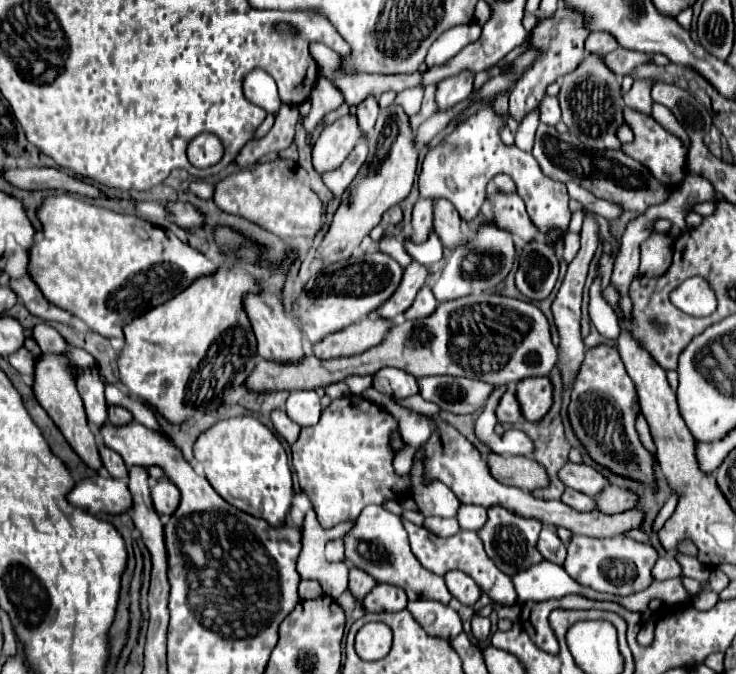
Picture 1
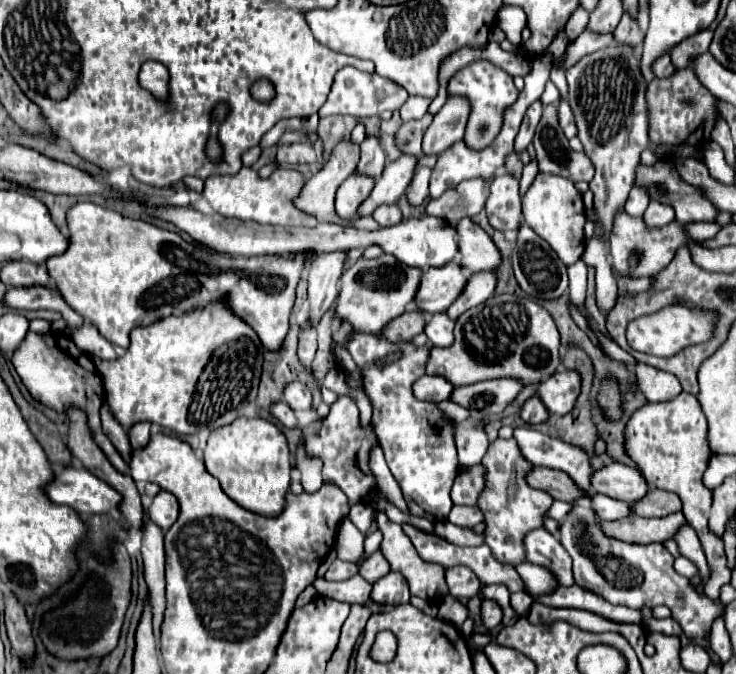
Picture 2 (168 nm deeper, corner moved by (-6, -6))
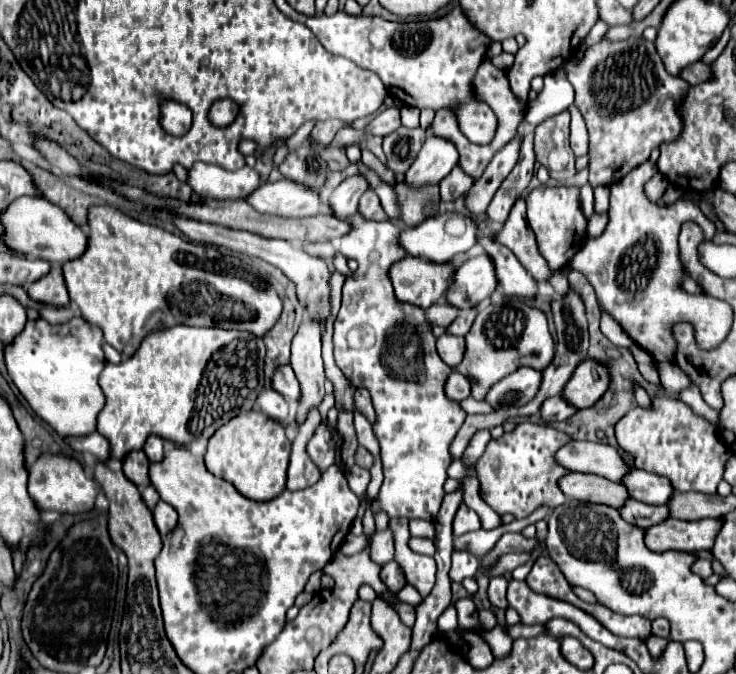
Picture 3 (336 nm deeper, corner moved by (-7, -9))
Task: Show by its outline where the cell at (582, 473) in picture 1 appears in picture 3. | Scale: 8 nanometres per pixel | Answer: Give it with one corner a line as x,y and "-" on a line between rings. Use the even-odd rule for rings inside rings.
631,470
623,478
623,484
635,500
641,500
645,504
667,504
675,494
671,484
667,484
667,478
645,470

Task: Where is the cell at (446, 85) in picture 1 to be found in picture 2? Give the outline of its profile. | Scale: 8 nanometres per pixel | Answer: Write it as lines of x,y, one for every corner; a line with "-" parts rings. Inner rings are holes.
448,97
444,107
434,115
430,129
424,135
422,151
428,153
442,153
452,143
464,137
466,121
470,115
470,103
466,97

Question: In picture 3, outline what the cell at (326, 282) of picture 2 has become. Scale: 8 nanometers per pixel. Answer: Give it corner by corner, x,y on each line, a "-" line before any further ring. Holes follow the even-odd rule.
305,320
293,338
291,366
301,384
301,396
297,402
297,424
307,420
311,408
317,408
325,398
325,368
321,358
321,332
319,324

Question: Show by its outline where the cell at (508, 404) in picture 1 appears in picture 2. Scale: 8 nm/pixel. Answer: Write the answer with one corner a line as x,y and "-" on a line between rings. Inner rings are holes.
536,395
530,397
530,401
524,401
522,403
522,409
520,409
518,415
520,415
522,421
526,421
530,425
542,423
542,421
548,419
548,411
546,411
546,407
542,405
542,401

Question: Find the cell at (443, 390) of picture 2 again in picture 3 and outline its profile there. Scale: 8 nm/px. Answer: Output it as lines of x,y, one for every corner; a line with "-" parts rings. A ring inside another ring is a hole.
451,372
447,384
445,384
445,394
451,400
465,400
471,394
471,382
467,376
459,372

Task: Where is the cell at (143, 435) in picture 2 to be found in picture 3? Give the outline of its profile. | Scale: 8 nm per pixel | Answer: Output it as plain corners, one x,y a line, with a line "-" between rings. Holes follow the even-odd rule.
149,436
147,442
145,442
143,452
147,454
147,458
149,458
151,462
163,460
163,440
161,440
159,436

